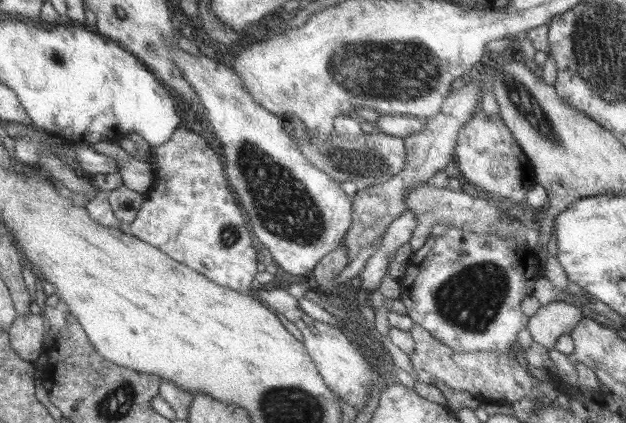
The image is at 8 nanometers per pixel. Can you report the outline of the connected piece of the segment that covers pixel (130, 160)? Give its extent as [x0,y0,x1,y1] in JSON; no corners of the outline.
[92,140,158,194]

